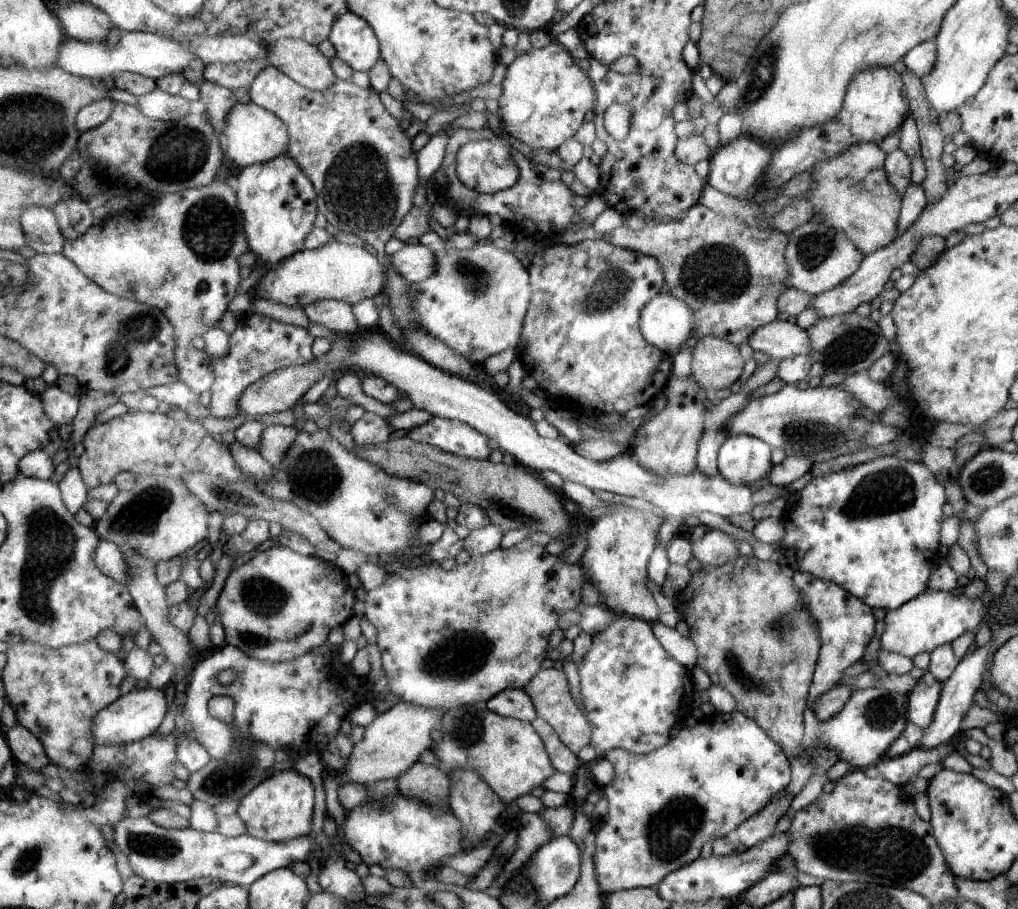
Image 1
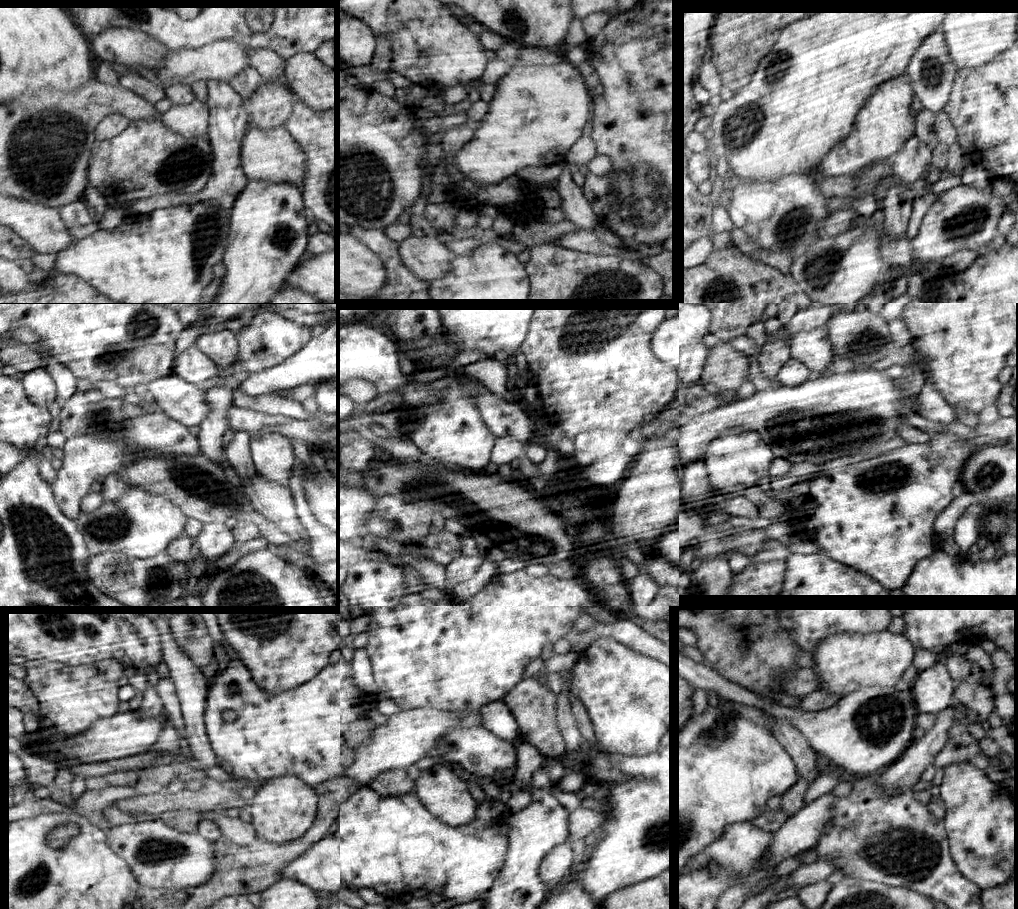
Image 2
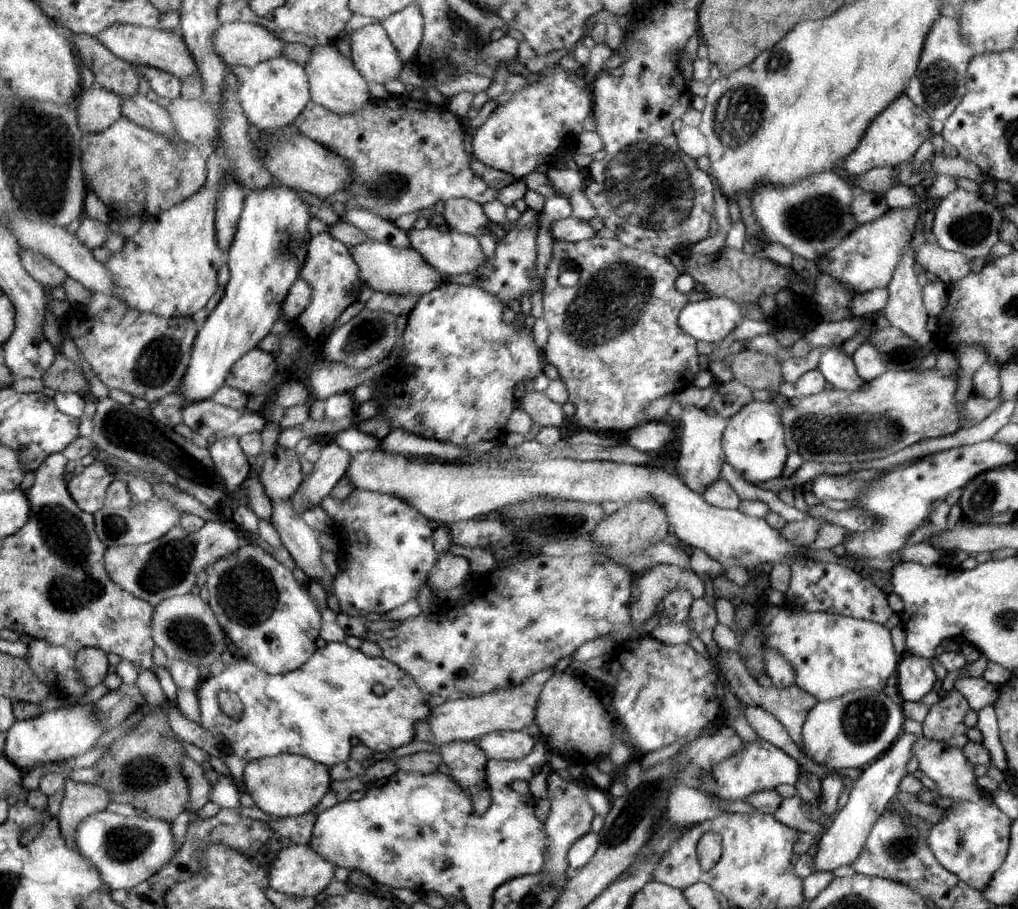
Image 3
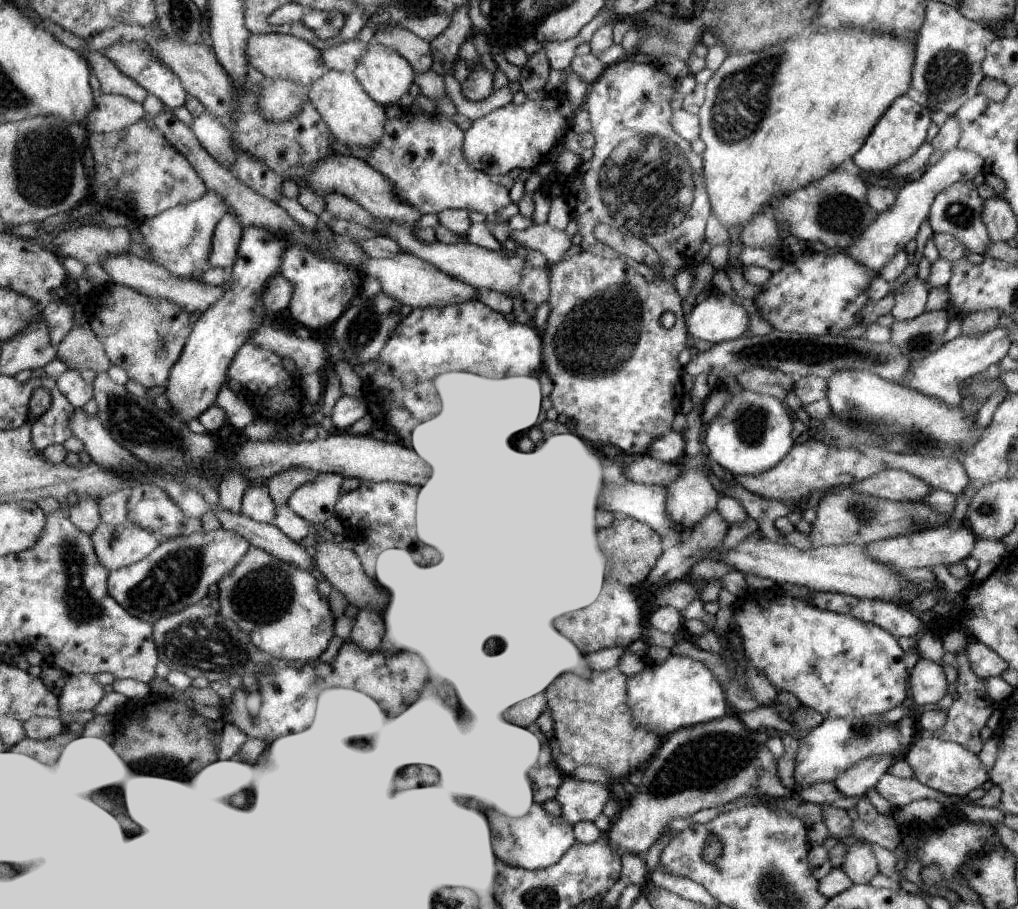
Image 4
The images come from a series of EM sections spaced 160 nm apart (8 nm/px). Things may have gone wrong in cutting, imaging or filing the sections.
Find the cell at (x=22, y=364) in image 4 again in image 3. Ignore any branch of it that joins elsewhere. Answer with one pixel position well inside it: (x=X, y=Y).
(x=29, y=355)

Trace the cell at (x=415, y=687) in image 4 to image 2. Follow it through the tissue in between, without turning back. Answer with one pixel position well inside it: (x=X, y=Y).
(x=308, y=733)

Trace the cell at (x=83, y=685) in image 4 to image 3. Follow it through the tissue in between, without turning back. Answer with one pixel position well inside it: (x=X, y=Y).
(x=92, y=665)

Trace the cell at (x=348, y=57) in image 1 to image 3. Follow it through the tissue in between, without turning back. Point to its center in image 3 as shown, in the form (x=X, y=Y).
(x=372, y=50)

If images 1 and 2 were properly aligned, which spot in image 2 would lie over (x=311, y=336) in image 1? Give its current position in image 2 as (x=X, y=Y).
(x=300, y=330)

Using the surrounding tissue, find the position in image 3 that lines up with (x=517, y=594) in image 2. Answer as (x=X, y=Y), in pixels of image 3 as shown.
(x=528, y=576)

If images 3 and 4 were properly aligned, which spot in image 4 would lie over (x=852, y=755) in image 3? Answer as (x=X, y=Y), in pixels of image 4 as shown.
(x=859, y=765)

